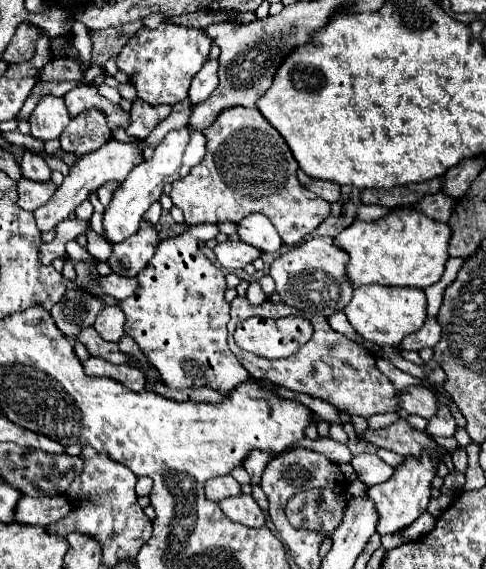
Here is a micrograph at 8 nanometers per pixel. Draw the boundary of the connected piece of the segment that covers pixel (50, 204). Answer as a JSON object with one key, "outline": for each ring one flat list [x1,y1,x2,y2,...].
{"outline":[[137,137,131,139,131,141,127,141,127,143,117,141,117,139,111,139,111,141,107,141,103,147,99,147,97,151,85,153,85,155,69,169,69,175,65,177,63,185,53,193,53,197,51,197,45,205,41,205,39,209,33,211,35,221,37,221,37,227,39,227,41,231,49,231,49,229,57,227,57,223,61,223,63,219,67,219,69,213,73,213,75,207,89,197,89,191,99,189,99,187,101,187,103,183,107,183,107,181,119,181,119,183,123,183,125,177,131,173,131,169,143,161,141,143,143,143,143,141,137,139]]}

